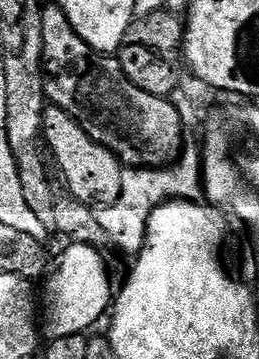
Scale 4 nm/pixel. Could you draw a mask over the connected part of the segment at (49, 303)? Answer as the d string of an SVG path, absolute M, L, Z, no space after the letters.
M70 242L69 251L61 255L61 267L54 266L51 271L53 284L43 295L43 335L46 340L58 339L59 337L71 337L78 333L88 332L92 323L101 319L101 314L108 312L111 307L111 291L109 295L109 267L101 260L100 250L88 247L86 243Z

